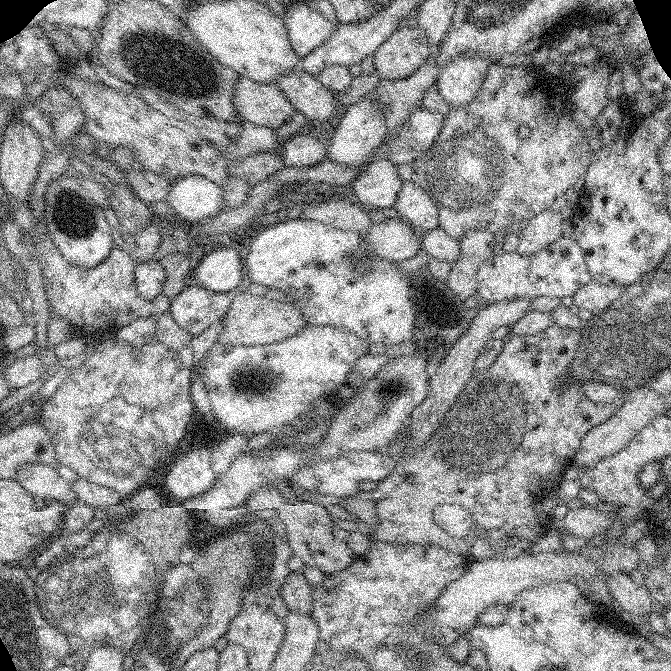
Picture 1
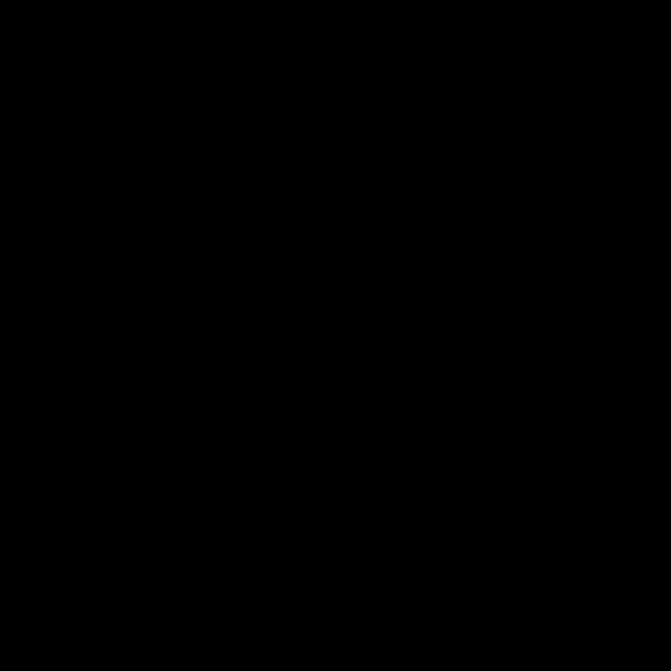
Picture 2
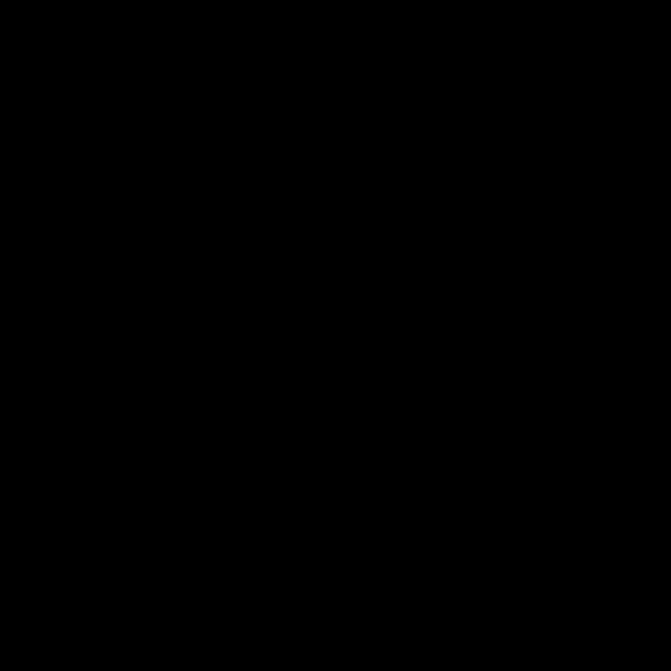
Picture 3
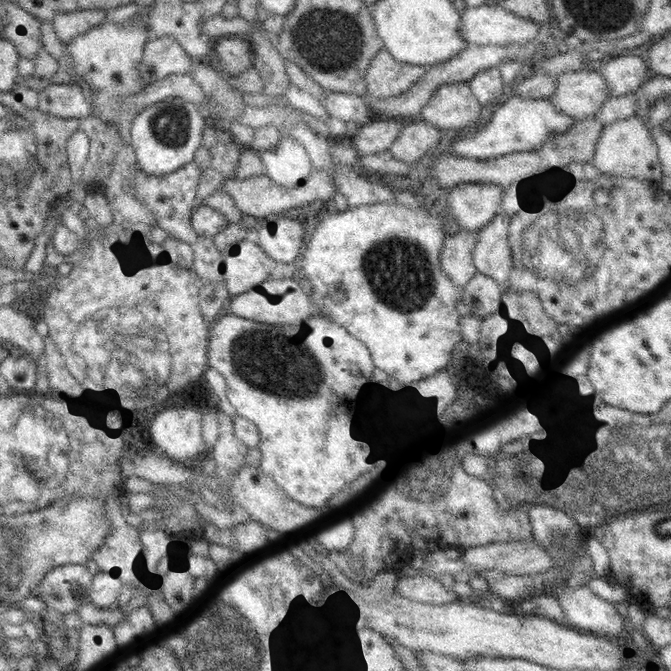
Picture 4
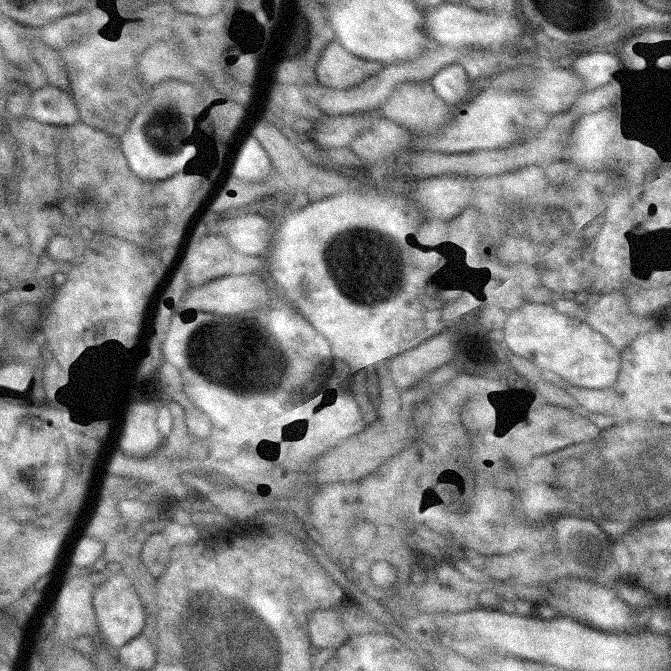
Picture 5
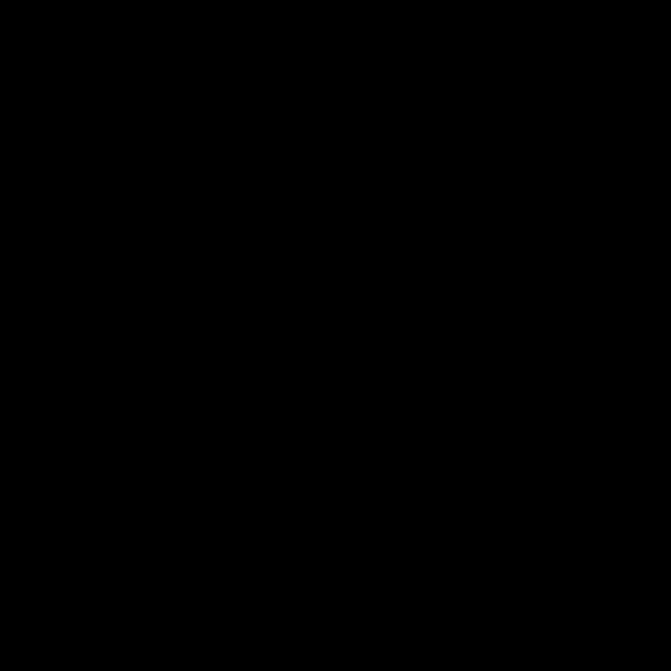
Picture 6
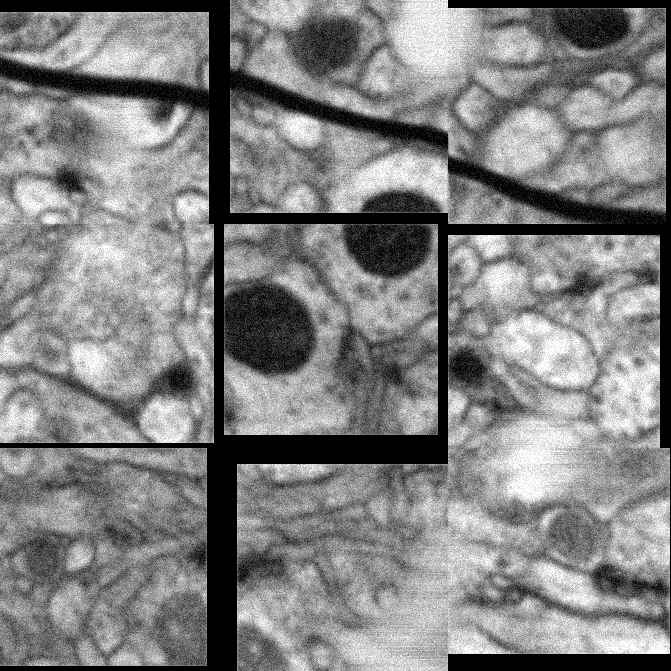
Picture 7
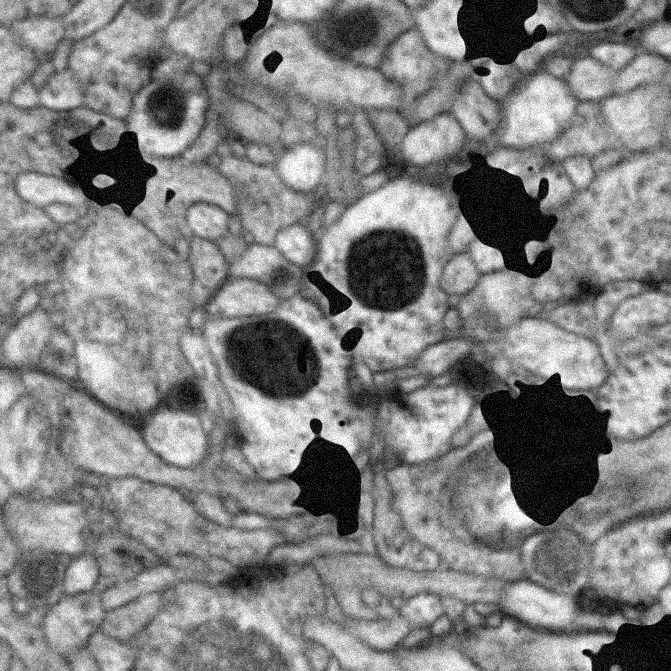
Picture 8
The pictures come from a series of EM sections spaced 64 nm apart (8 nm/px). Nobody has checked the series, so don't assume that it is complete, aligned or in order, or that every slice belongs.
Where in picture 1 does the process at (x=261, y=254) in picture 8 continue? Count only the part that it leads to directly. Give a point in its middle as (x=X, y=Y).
(x=196, y=310)

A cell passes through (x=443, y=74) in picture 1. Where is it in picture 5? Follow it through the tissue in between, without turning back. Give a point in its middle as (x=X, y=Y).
(x=601, y=142)

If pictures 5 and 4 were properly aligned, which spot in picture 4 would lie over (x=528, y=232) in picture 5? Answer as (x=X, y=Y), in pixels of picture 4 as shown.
(x=562, y=239)

